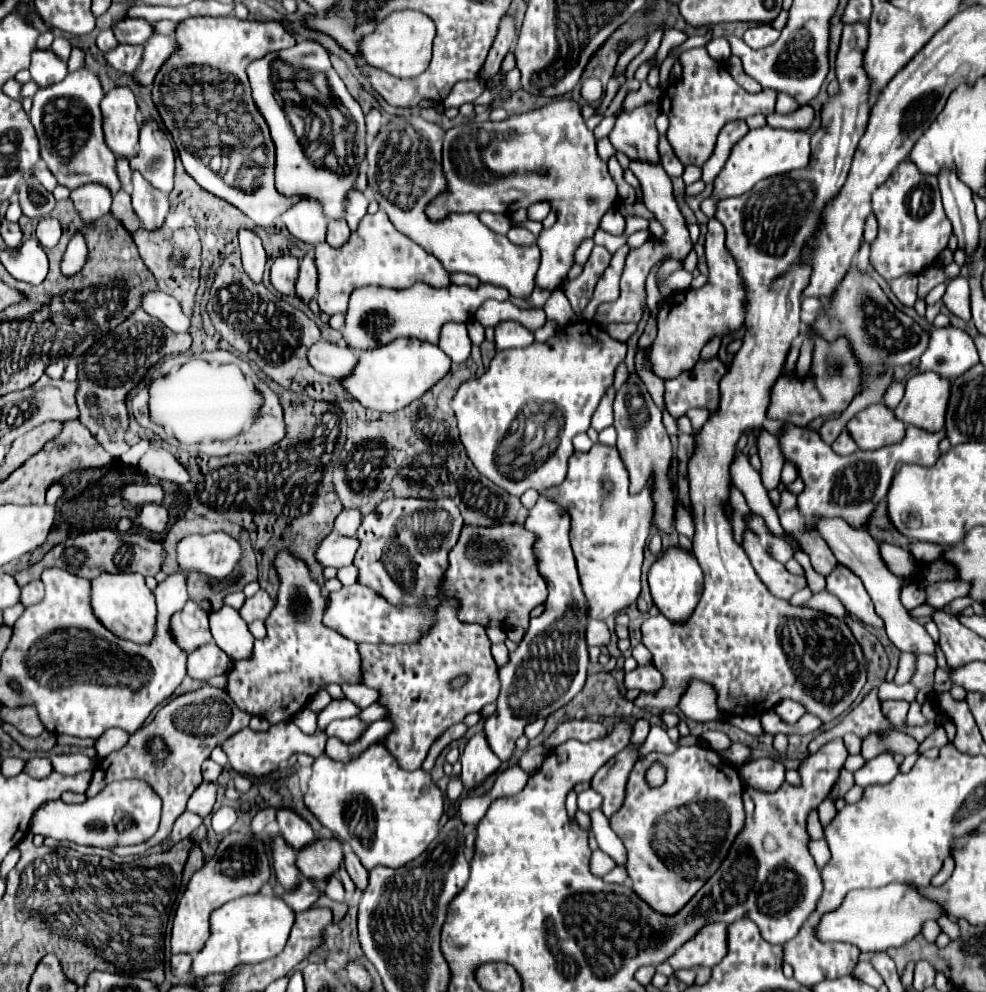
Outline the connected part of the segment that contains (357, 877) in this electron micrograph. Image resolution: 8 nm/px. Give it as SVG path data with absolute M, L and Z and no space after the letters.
M343 853L343 863L345 863L347 873L355 881L355 885L365 889L365 885L367 885L367 869L361 865L359 857L355 853Z

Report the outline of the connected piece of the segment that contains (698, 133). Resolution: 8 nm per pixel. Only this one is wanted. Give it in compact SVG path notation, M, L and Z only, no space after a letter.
M705 47L685 51L681 55L681 67L683 75L681 81L673 83L666 92L675 92L673 99L669 99L669 131L667 139L681 159L683 165L703 165L717 143L717 135L729 121L747 119L751 115L773 113L775 105L775 91L763 89L763 93L751 95L745 93L745 89L739 87L733 77L727 73L725 65L721 61L713 61Z

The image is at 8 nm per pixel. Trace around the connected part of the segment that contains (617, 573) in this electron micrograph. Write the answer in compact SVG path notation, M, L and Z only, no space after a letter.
M597 443L587 453L573 453L565 481L543 495L571 515L571 547L589 601L589 617L605 619L635 603L641 591L643 549L651 531L653 501L649 489L639 495L629 493L629 475L617 449Z

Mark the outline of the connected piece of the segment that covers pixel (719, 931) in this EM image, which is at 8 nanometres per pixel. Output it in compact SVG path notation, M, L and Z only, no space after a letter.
M713 923L705 925L695 937L681 945L667 963L673 969L691 969L691 967L713 967L727 953L727 925Z

